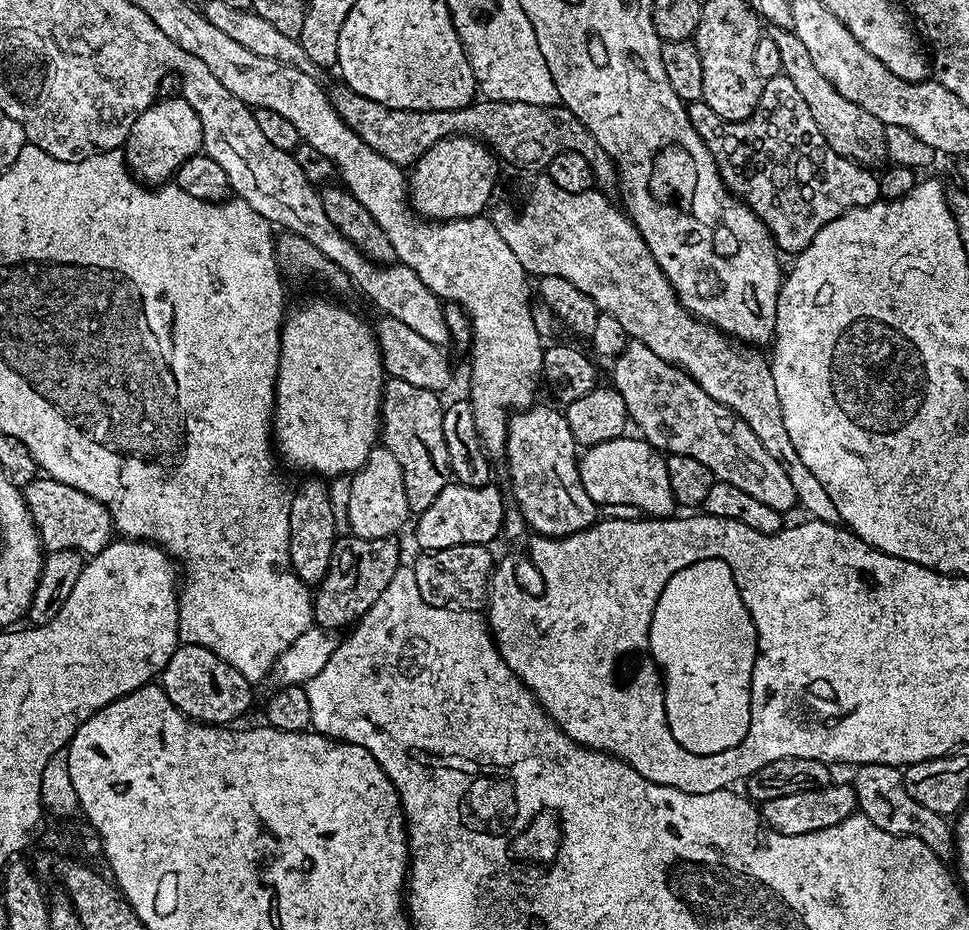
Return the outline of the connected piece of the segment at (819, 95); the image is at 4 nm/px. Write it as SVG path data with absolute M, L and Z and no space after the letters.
M769 27L766 35L774 38L774 43L778 46L779 54L782 57L782 74L794 82L794 87L798 89L798 94L802 94L802 102L806 102L806 107L810 110L810 118L814 118L814 123L818 125L818 130L822 130L822 138L838 154L847 160L853 160L856 164L865 166L876 166L872 164L885 163L887 157L885 125L874 114L862 110L858 102L850 102L850 98L842 98L822 78L821 72L815 68L814 62L810 62L810 53L806 51L806 46L787 28Z

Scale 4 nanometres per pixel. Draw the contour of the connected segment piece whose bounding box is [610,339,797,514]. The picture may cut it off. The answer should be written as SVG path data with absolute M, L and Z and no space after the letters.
M629 339L624 351L611 364L611 387L622 394L629 421L640 427L639 435L653 448L659 448L664 454L698 458L716 480L725 480L730 486L738 486L738 490L746 490L746 494L782 514L797 507L794 485L786 478L786 470L766 454L762 442L758 442L758 434L750 430L738 413L710 398L690 374L658 358L650 346L634 339Z

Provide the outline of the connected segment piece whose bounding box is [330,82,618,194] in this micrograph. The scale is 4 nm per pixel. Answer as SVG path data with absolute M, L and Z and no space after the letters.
M336 82L330 88L330 95L338 118L342 118L342 122L346 122L346 126L350 126L350 130L354 130L354 134L366 142L366 146L378 150L382 158L390 158L390 162L401 166L415 165L416 160L430 150L430 146L446 138L474 136L481 144L487 144L505 165L544 170L558 153L577 152L591 166L592 178L599 191L611 193L611 188L615 189L618 184L616 163L606 154L606 150L602 150L602 146L598 146L588 127L563 106L534 106L530 102L480 98L465 108L454 110L402 110L382 106L382 102L374 102L358 94L343 82Z

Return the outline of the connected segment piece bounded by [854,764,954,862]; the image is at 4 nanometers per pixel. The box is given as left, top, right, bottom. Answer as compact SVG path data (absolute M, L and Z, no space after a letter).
M862 764L855 769L855 772L856 780L854 779L854 787L859 815L870 818L870 822L874 822L874 826L878 826L878 830L886 830L895 836L913 836L922 842L926 842L926 846L930 846L930 850L934 850L934 854L938 854L940 859L945 862L953 859L953 825L945 817L934 814L934 810L926 810L926 806L921 806L920 803L914 802L914 798L910 798L910 794L906 794L904 774L901 769L889 764Z

